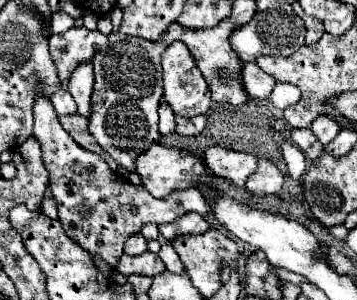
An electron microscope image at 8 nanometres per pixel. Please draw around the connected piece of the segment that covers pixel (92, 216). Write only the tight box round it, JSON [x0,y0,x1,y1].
[34,92,210,268]

